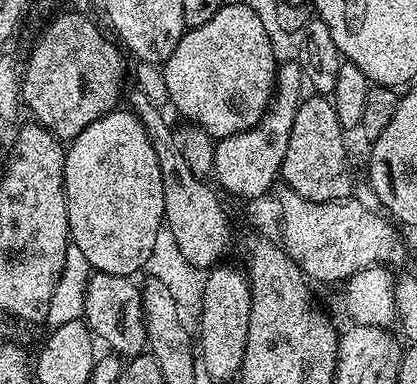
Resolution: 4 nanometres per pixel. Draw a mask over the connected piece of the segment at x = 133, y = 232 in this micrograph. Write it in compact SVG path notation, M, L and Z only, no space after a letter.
M115 109L92 121L69 144L64 165L68 225L73 246L84 253L94 271L125 277L145 268L155 248L157 233L164 224L164 185L160 177L160 161L152 141L133 110Z

